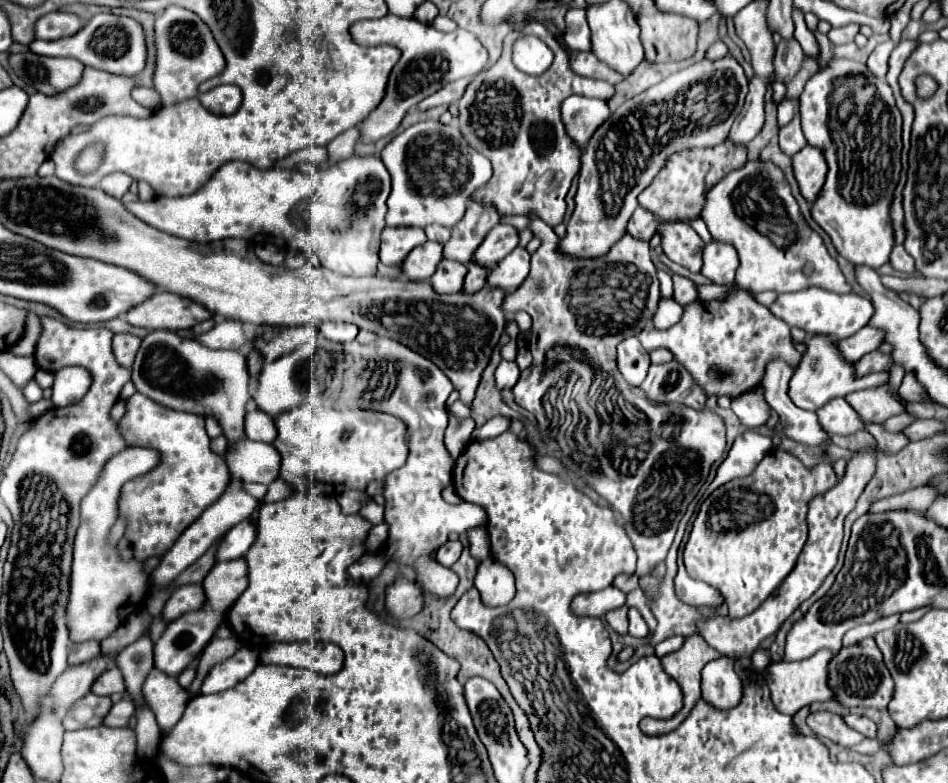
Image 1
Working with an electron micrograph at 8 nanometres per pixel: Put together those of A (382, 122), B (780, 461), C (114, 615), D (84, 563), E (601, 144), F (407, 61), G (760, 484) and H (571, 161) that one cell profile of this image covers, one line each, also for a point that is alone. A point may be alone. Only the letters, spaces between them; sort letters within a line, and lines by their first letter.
A F
B G
C D
E
H

